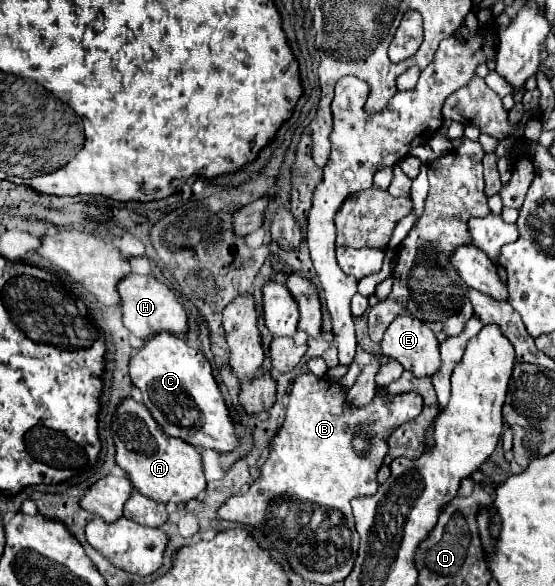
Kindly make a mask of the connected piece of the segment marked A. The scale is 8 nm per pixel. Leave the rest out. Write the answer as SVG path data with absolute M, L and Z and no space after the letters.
M128 398L118 406L112 422L112 438L116 442L116 462L128 472L128 478L140 494L164 504L186 504L198 500L204 492L206 478L200 452L178 438L164 434L144 404Z

